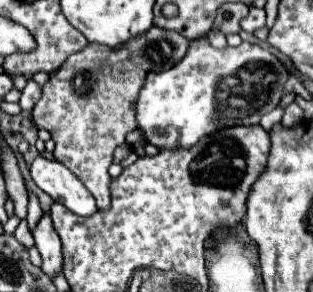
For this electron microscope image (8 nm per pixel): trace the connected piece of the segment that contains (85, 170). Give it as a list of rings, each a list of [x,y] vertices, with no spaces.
[[[151,27],[151,31],[145,31],[115,49],[101,43],[87,43],[81,51],[69,55],[67,61],[59,67],[59,71],[53,73],[47,85],[43,87],[43,95],[33,109],[33,121],[37,127],[47,129],[51,133],[51,139],[55,141],[55,151],[53,151],[55,161],[67,165],[81,179],[81,183],[95,197],[97,207],[107,207],[109,203],[111,177],[107,169],[113,163],[113,151],[119,145],[123,145],[125,135],[135,129],[135,101],[139,89],[143,87],[143,79],[147,77],[149,71],[171,69],[175,61],[183,59],[185,51],[187,51],[185,37],[181,37],[175,31],[167,31],[159,27]]]

